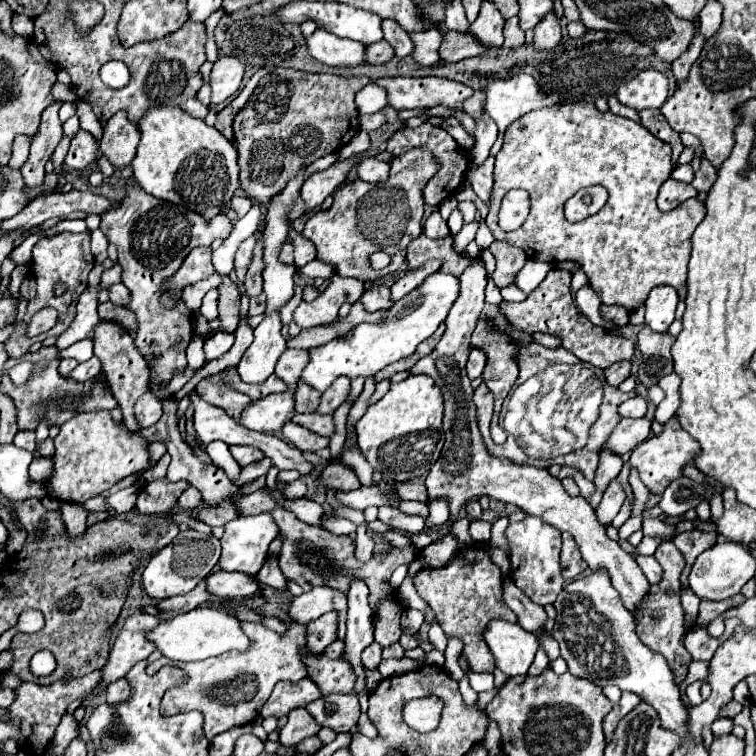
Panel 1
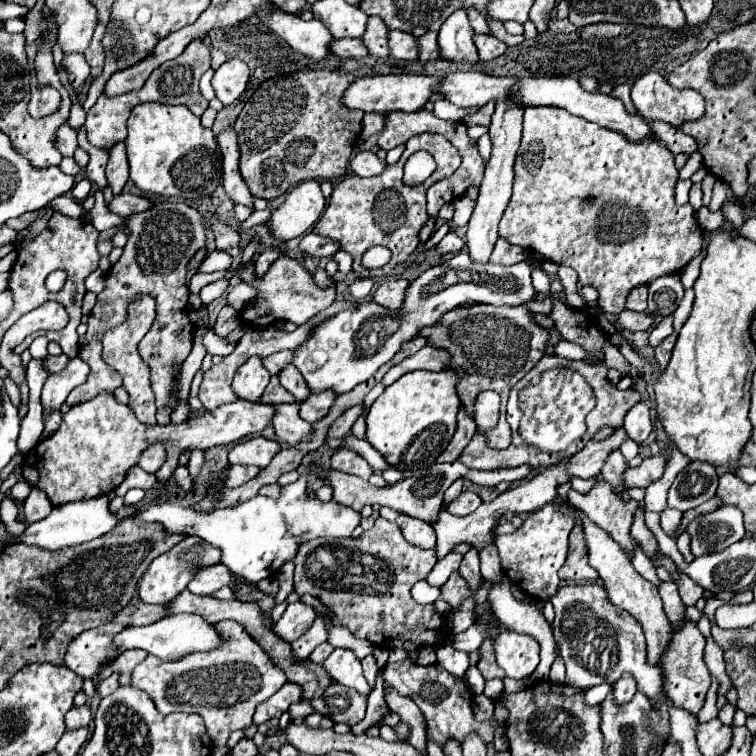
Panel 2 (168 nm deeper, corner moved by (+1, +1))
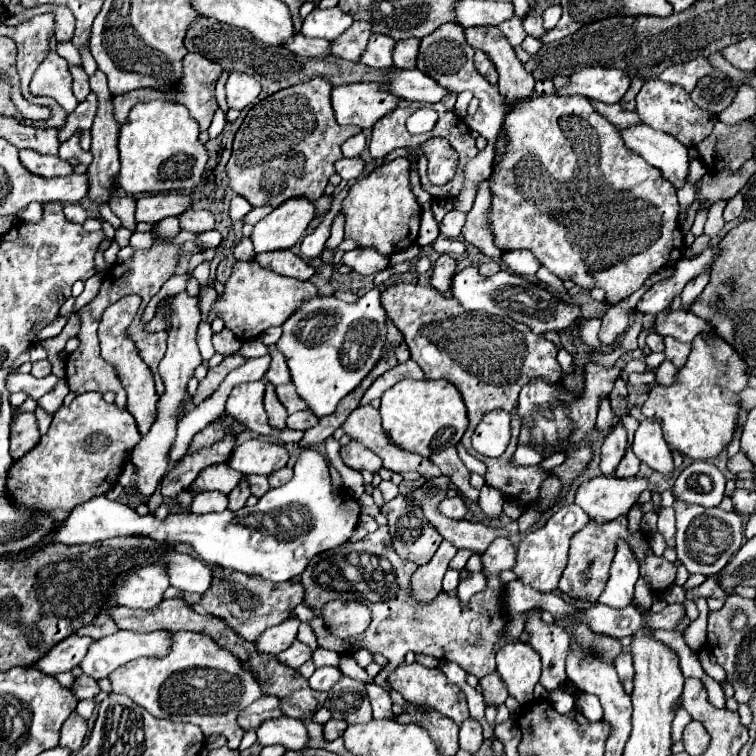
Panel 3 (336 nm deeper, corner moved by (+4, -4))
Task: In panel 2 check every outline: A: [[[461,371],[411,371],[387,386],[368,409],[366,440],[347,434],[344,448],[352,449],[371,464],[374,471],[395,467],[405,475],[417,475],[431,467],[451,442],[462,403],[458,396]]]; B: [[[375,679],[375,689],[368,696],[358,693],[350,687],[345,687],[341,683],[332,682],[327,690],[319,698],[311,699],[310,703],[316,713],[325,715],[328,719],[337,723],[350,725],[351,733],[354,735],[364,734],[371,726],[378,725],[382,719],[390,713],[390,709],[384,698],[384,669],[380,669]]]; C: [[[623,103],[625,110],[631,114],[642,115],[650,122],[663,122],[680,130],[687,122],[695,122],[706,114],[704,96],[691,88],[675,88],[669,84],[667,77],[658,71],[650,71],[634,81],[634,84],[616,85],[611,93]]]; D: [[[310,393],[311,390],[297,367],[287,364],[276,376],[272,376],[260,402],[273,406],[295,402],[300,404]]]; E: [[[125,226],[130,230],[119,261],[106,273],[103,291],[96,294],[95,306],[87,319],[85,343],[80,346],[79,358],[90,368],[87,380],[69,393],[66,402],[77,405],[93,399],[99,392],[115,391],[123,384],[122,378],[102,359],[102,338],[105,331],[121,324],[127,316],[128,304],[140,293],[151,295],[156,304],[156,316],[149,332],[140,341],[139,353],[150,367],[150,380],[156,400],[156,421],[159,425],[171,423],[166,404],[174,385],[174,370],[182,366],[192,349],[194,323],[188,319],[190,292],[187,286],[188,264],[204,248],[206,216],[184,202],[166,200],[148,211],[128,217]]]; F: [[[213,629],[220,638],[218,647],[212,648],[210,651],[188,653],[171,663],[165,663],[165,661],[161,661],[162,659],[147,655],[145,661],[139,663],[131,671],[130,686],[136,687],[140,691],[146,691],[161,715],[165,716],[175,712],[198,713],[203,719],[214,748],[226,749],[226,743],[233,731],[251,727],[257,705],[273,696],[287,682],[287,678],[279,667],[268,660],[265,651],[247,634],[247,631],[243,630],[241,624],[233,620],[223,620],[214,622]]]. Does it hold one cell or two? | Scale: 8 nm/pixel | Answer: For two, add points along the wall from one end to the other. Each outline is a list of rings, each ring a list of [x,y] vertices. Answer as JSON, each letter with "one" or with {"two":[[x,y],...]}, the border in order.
{"A":{"two":[[366,440],[380,452],[391,466]]},"B":{"two":[[367,696],[364,716],[351,727]]},"C":{"two":[[632,84],[629,95],[638,113]]},"D":{"two":[[276,375],[280,384],[294,396],[296,401]]},"E":"one","F":"one"}

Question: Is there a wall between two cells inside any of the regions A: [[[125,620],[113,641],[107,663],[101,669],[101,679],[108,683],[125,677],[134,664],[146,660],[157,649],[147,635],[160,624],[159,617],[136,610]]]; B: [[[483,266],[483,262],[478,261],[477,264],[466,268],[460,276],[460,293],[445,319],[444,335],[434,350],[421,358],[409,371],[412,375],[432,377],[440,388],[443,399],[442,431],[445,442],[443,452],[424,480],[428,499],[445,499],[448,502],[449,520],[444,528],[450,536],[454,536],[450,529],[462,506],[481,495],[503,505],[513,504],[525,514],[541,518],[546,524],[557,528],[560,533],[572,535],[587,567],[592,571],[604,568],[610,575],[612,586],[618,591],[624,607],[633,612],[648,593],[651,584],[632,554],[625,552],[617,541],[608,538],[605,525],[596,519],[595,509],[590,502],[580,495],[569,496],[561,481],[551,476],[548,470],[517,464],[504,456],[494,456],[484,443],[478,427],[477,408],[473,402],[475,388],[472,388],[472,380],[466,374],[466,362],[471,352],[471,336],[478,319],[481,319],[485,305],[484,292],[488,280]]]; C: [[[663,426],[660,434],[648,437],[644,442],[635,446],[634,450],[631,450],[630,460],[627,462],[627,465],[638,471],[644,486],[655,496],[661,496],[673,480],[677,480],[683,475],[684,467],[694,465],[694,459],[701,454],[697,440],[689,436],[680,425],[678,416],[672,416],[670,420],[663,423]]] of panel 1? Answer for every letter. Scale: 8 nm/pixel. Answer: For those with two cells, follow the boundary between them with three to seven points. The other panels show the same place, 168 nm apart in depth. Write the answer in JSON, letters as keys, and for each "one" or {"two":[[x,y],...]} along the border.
{"A":"one","B":"one","C":"one"}

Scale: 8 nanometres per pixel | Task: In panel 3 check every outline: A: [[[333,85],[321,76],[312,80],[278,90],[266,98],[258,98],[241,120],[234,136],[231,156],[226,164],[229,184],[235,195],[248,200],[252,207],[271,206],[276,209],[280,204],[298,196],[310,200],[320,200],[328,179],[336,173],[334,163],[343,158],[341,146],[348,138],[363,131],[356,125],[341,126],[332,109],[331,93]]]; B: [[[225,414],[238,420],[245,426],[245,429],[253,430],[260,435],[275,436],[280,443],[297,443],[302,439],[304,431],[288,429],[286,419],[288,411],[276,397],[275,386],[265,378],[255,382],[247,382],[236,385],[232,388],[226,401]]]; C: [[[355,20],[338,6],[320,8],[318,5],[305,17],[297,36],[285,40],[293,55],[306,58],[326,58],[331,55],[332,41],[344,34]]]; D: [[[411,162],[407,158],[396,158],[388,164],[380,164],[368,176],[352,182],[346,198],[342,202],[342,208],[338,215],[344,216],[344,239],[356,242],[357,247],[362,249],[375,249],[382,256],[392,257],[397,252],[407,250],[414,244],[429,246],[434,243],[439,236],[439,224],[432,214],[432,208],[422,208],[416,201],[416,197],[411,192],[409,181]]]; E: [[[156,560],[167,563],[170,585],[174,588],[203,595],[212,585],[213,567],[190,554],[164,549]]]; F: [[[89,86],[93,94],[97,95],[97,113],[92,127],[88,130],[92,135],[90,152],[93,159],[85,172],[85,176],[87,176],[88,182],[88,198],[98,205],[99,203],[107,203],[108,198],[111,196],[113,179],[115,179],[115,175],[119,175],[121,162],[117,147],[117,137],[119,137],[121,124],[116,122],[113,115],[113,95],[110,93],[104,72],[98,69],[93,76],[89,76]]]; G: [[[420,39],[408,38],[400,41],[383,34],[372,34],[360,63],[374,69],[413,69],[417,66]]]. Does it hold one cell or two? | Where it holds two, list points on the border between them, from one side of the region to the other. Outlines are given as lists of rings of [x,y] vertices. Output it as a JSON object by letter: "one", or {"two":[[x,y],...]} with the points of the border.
{"A":"one","B":{"two":[[267,381],[262,400],[267,423],[276,430],[288,429]]},"C":{"two":[[299,33],[301,32],[311,37],[322,37],[331,41]]},"D":{"two":[[424,208],[420,214],[417,242]]},"E":"one","F":"one","G":{"two":[[397,41],[392,49],[394,67]]}}

